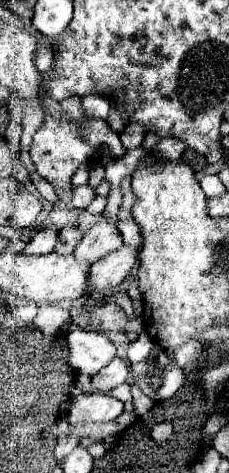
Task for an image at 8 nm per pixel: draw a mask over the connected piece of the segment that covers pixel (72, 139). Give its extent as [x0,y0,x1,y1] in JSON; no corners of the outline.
[30,95,98,189]

